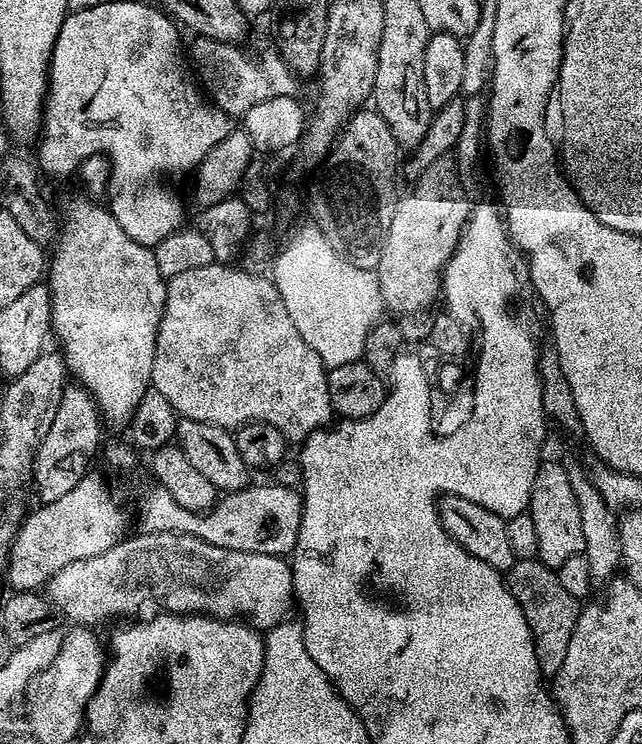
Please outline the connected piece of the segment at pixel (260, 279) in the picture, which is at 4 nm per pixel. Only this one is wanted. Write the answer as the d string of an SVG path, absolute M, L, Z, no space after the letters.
M214 262L210 266L202 266L202 270L190 270L187 274L178 274L174 279L167 281L167 286L164 313L156 335L151 387L156 388L158 394L164 395L170 401L170 406L174 406L177 417L194 422L216 424L220 428L229 430L241 428L252 420L266 422L277 428L284 435L284 439L289 442L302 442L311 432L325 427L329 423L328 419L333 419L328 374L322 358L318 358L318 354L312 349L310 342L306 342L306 338L302 338L302 334L298 334L298 326L294 326L294 321L290 318L290 314L286 310L286 302L282 302L282 294L278 294L275 283L267 275L246 272L243 268L233 266L228 262Z

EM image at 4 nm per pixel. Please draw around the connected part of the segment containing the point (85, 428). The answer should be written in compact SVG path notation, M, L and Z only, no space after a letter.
M79 386L65 387L62 402L58 402L58 414L54 414L54 422L50 422L50 430L46 430L46 438L42 438L32 463L31 483L34 488L36 484L36 492L40 495L40 498L38 498L40 504L49 504L64 497L69 490L74 490L74 486L78 486L78 482L82 482L84 476L89 475L88 463L91 462L96 447L98 447L97 452L101 447L100 424L102 425L100 409L96 407L92 395L85 388Z

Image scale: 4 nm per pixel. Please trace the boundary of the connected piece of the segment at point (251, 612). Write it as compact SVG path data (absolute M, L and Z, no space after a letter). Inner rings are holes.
M140 532L135 534L136 536L129 535L127 538L118 541L114 547L110 550L106 550L106 554L98 554L94 558L82 558L82 562L72 562L70 566L64 566L62 570L58 570L58 574L54 574L54 578L50 578L46 585L46 595L52 604L55 606L57 612L60 613L61 617L67 618L68 616L73 625L83 625L83 626L95 626L94 624L100 624L103 620L116 620L119 616L136 616L132 618L140 618L145 614L199 614L202 616L214 616L217 620L234 620L239 618L241 621L247 622L252 625L253 628L257 630L267 630L274 627L275 624L280 624L283 620L289 619L291 610L294 608L294 593L292 591L292 566L291 563L283 556L271 556L270 554L254 554L253 552L243 552L242 550L226 550L222 546L212 546L210 542L202 542L202 538L194 538L190 534L178 534L177 532Z

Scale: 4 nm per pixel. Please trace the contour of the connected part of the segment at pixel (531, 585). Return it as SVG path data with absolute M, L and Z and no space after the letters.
M539 558L517 560L506 574L506 583L518 606L522 606L522 614L526 614L526 622L532 631L532 641L538 654L541 677L556 676L558 670L562 670L566 646L570 646L570 634L574 634L574 626L580 617L581 601L567 590L562 590L557 569L546 567Z

